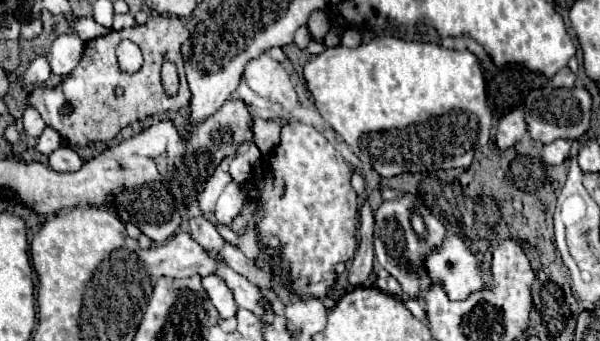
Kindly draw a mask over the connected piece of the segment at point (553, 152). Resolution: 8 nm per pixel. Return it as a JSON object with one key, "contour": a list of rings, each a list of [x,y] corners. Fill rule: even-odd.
{"contour":[[[557,139],[549,145],[543,145],[543,161],[549,165],[561,165],[569,157],[571,141],[567,139]]]}

